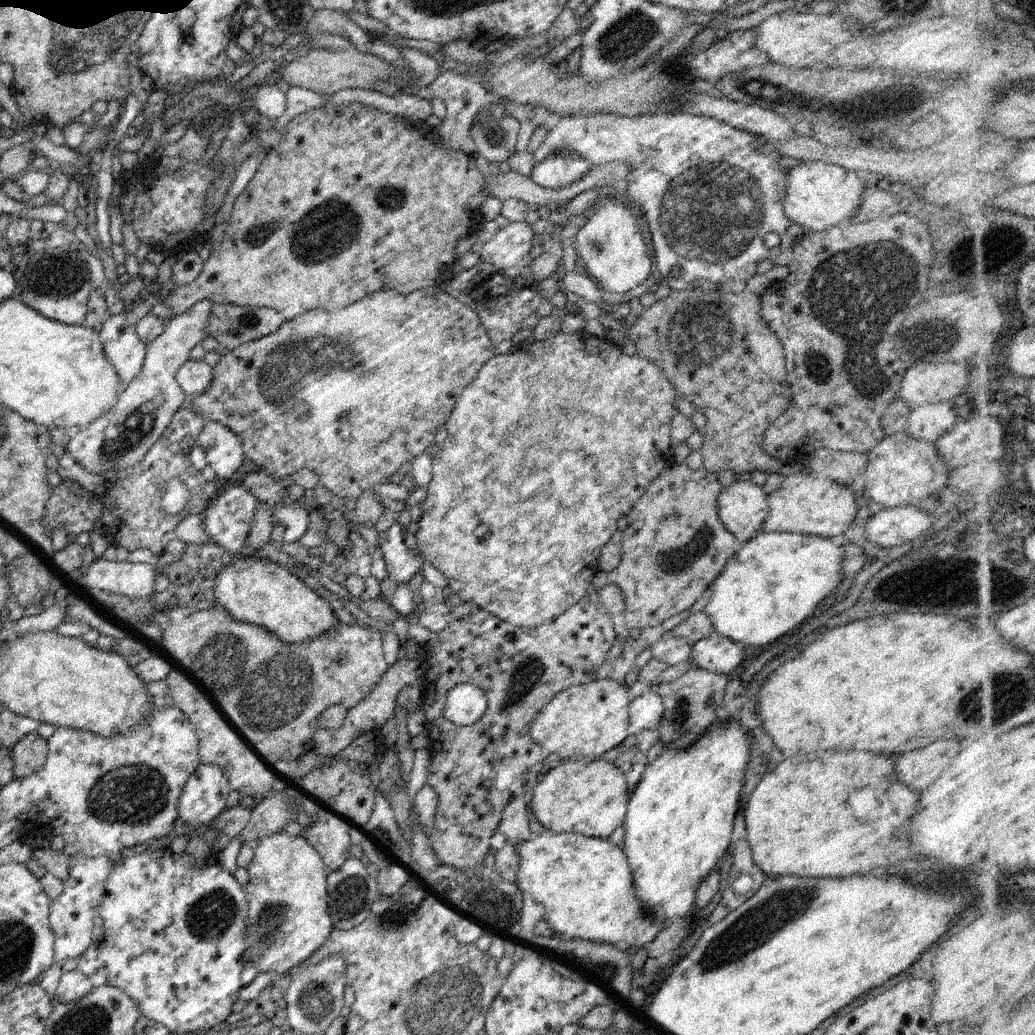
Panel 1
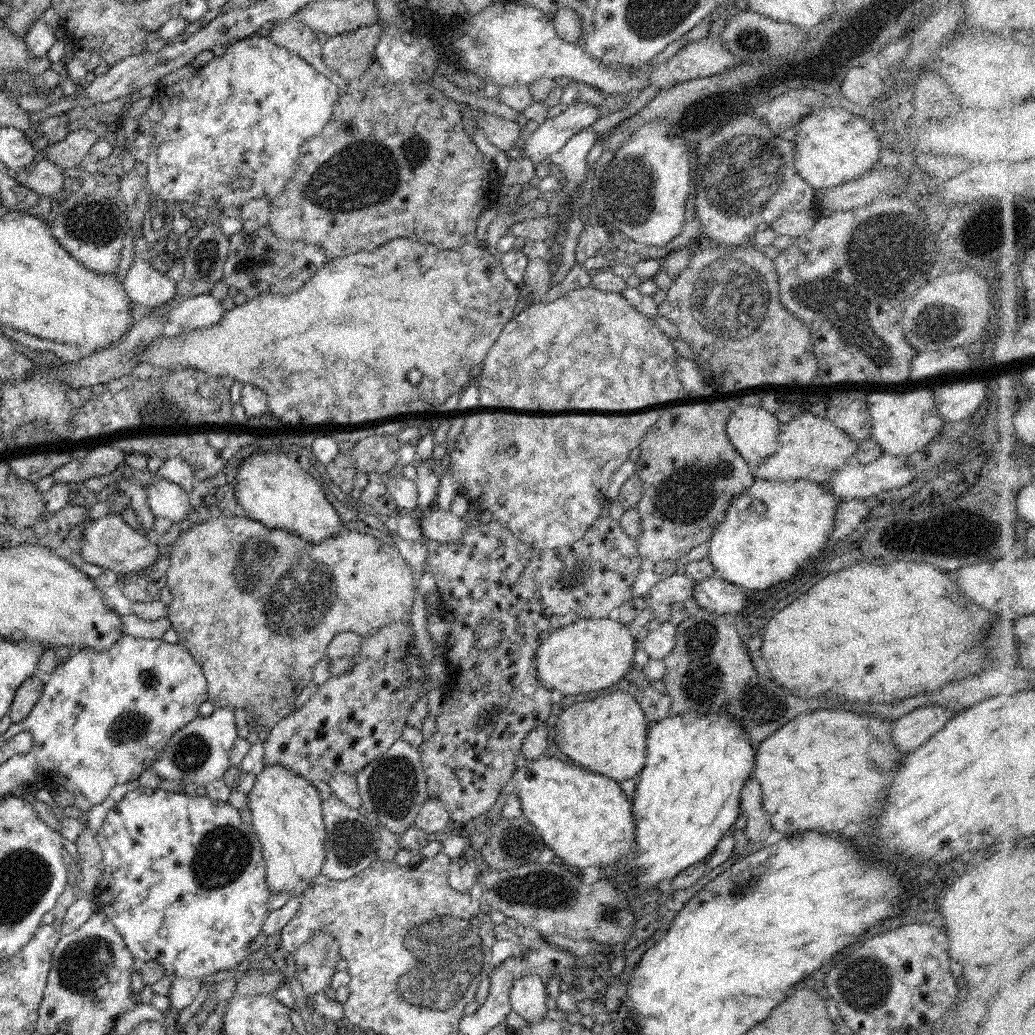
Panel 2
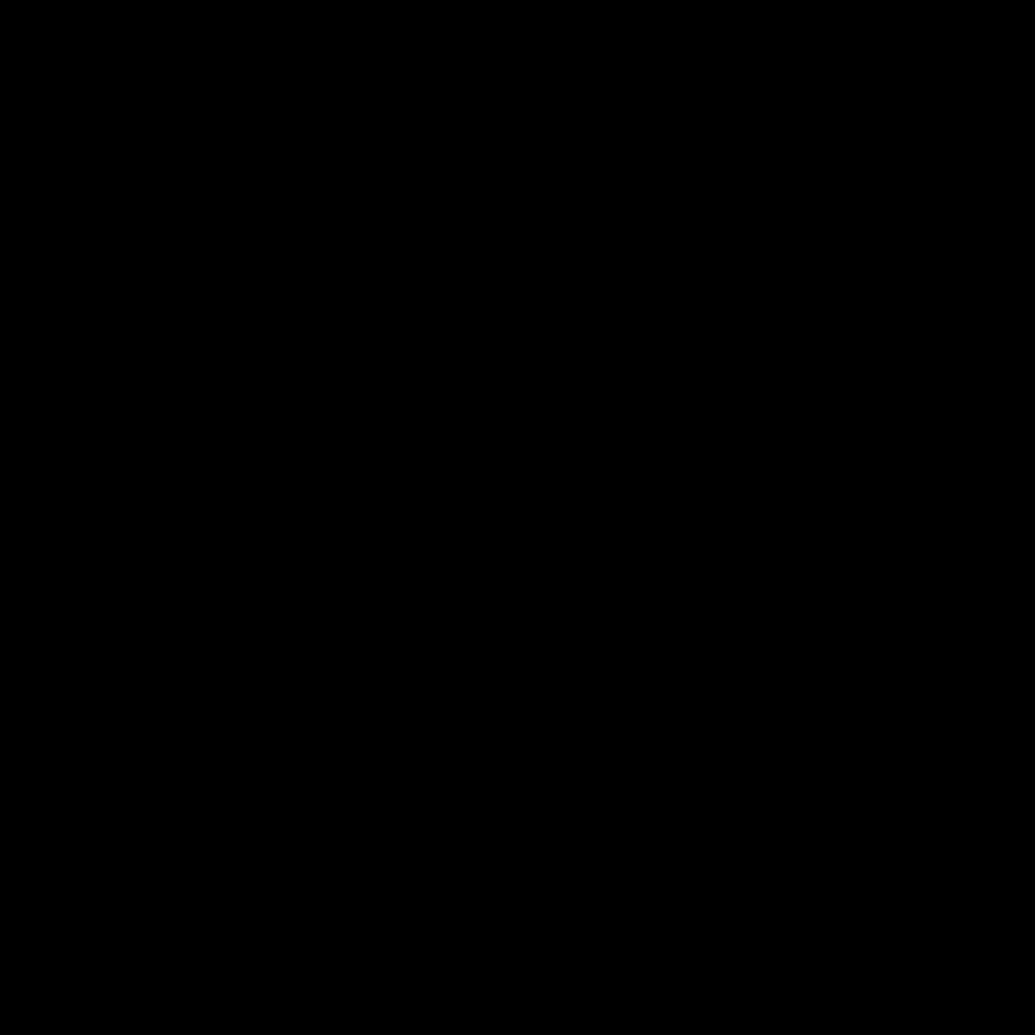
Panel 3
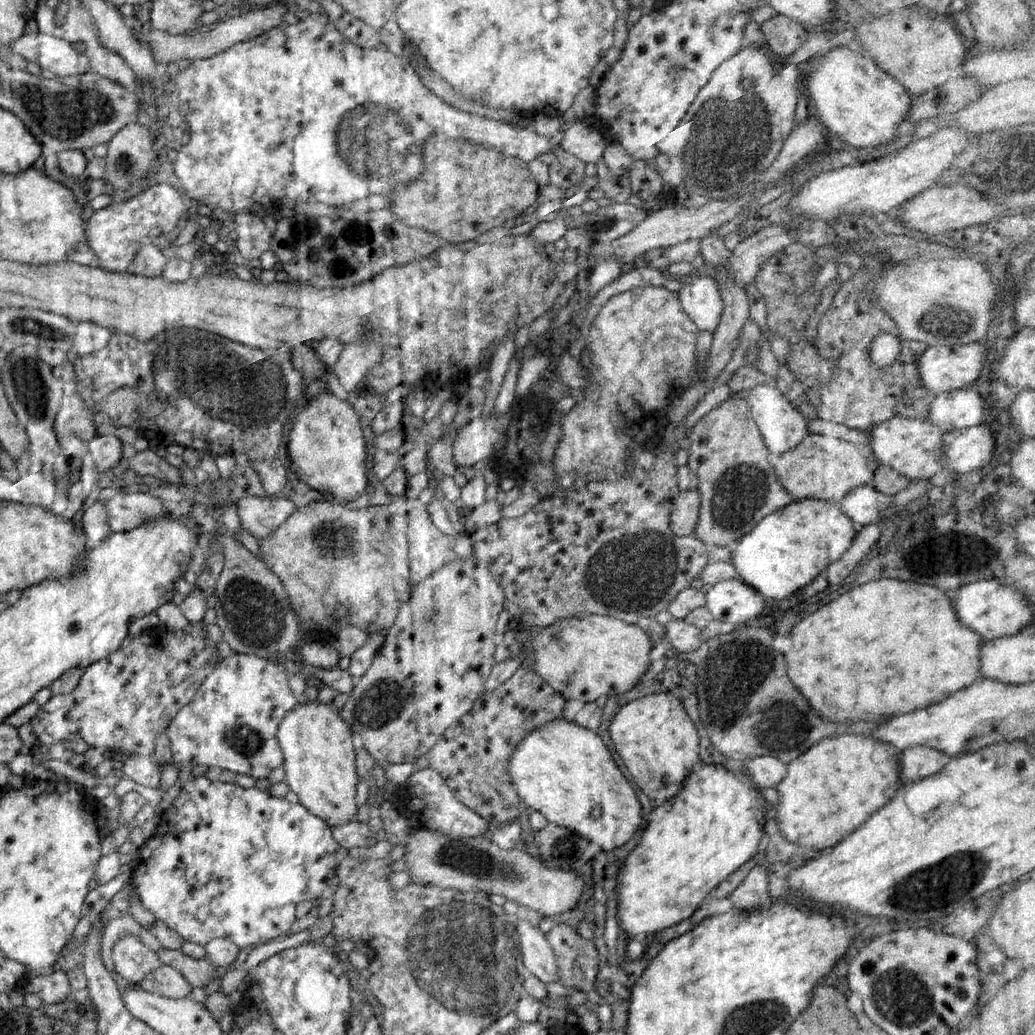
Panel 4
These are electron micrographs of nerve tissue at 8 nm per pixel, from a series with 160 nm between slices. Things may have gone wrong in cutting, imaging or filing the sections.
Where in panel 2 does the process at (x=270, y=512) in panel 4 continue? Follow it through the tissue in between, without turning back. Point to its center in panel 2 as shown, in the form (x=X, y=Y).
(x=165, y=500)

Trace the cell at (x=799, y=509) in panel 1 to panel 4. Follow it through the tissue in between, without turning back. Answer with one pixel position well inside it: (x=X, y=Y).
(x=821, y=467)

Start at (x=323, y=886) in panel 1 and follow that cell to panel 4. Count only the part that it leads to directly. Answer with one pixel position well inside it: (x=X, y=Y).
(x=321, y=759)

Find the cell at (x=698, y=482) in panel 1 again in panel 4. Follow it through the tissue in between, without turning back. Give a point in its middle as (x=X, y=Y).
(x=735, y=471)

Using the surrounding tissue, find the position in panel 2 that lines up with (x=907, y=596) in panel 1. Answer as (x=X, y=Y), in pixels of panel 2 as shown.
(x=928, y=543)

